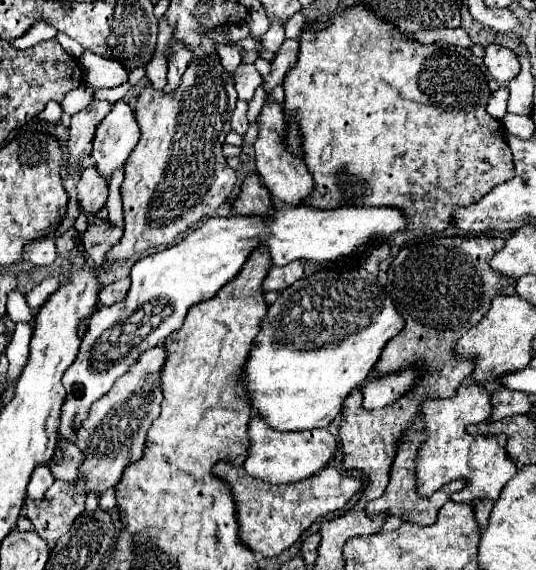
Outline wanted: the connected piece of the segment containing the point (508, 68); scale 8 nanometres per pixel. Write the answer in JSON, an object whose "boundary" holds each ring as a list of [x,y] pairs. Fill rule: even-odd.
{"boundary":[[[500,44],[486,46],[484,64],[490,70],[492,78],[496,78],[500,84],[506,84],[506,82],[514,80],[520,72],[518,56],[510,48],[504,48]]]}

